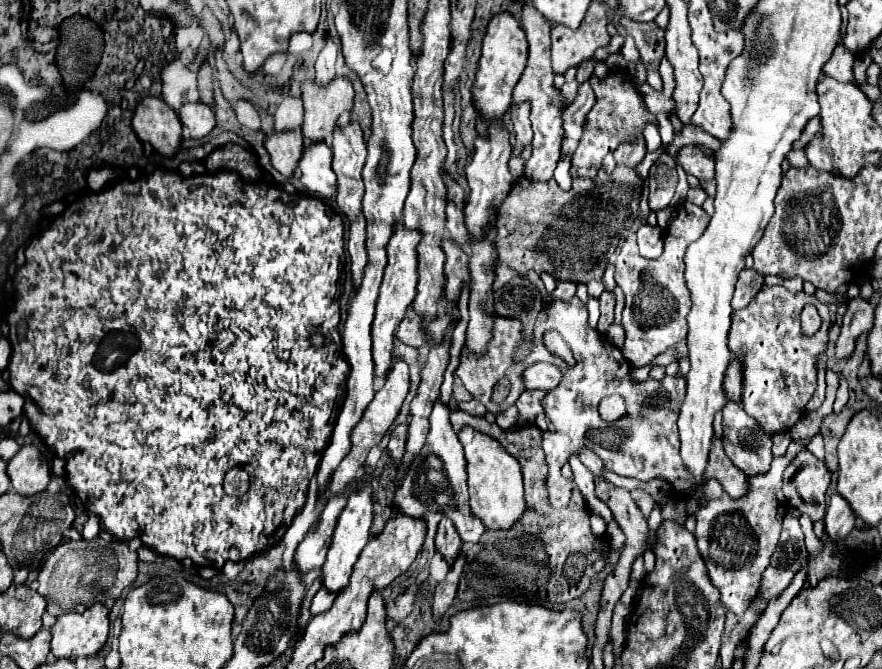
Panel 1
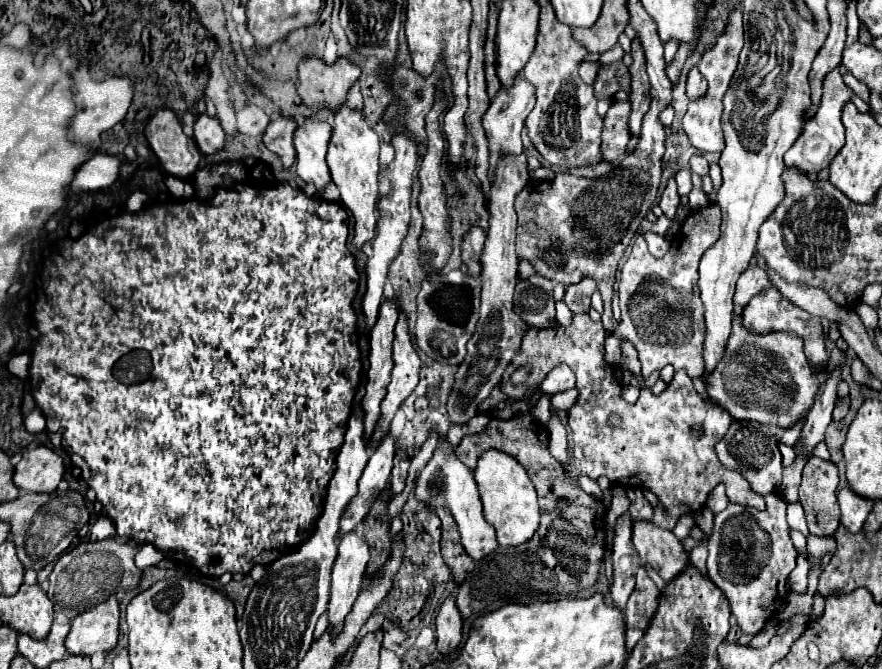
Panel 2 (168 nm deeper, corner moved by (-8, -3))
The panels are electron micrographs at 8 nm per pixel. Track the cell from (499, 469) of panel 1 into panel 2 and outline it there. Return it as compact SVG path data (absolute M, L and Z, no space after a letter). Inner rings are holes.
M492 449L478 459L474 479L484 505L484 517L496 529L498 545L516 547L530 541L540 525L540 507L536 501L536 489L532 487L524 467L514 457Z

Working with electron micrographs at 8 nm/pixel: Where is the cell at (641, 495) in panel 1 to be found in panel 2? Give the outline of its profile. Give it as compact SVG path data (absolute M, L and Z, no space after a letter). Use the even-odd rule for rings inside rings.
M630 489L628 491L630 497L630 513L634 521L648 521L648 517L652 517L652 505L648 503L648 499L642 495L640 489Z

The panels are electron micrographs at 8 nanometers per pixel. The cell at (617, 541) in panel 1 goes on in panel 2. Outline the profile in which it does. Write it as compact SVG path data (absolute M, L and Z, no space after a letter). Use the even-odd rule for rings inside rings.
M626 511L614 529L614 543L612 543L612 567L614 567L614 581L610 587L612 601L624 609L626 601L634 589L636 571L642 565L640 557L636 555L636 549L632 545L632 519Z

